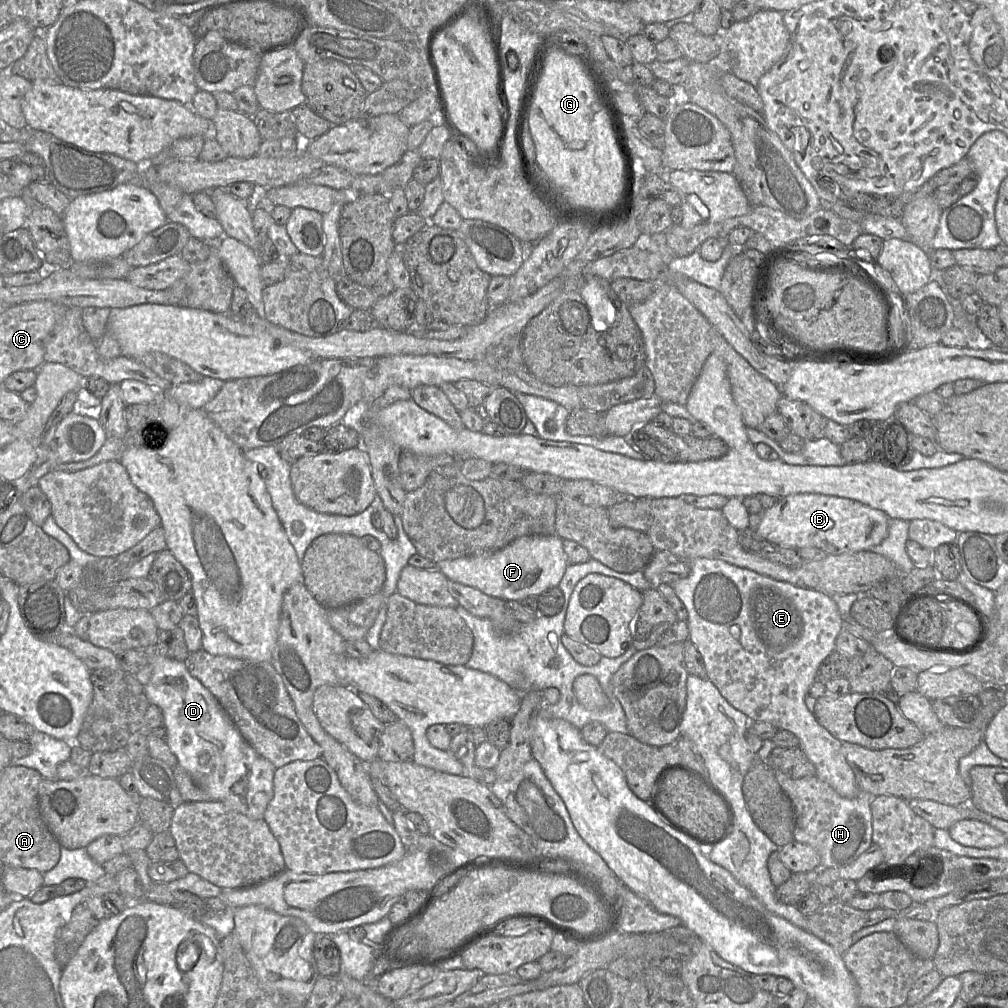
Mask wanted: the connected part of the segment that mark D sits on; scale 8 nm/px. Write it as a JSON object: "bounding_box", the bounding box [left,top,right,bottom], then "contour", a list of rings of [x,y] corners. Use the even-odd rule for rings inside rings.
{"bounding_box":[144,646,276,820],"contour":[[[158,646],[145,649],[152,674],[144,692],[149,703],[158,706],[166,727],[165,741],[172,753],[193,782],[206,792],[212,801],[222,802],[231,809],[253,820],[262,820],[265,810],[273,798],[273,778],[276,768],[270,761],[260,756],[242,737],[231,718],[223,710],[215,697],[188,671],[184,661],[168,658],[158,651]]]}

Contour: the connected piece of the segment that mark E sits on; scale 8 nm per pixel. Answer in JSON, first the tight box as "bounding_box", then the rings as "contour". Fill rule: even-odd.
{"bounding_box":[670,558,861,799],"contour":[[[694,558],[688,560],[690,573],[687,577],[670,584],[678,598],[687,610],[687,626],[689,631],[688,640],[691,641],[702,656],[706,679],[711,681],[720,694],[737,710],[744,713],[750,722],[768,722],[778,729],[792,732],[799,739],[799,748],[814,765],[816,776],[832,787],[840,796],[853,799],[861,794],[855,774],[847,763],[841,749],[842,742],[835,738],[828,730],[821,726],[813,712],[809,711],[805,703],[805,697],[815,681],[815,676],[821,662],[834,650],[836,639],[844,629],[844,621],[833,596],[819,590],[806,588],[789,582],[776,580],[755,571],[742,568],[720,559]]]}

